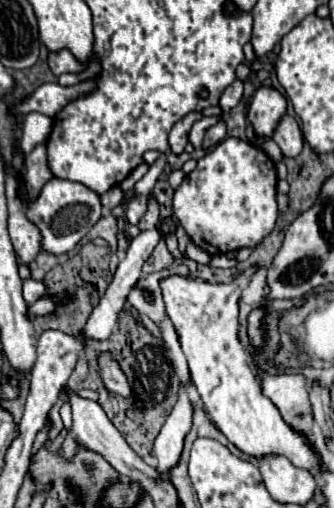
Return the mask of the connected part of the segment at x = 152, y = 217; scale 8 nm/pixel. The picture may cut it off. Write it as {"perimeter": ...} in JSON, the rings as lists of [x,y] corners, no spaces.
{"perimeter":[[[149,195],[147,213],[139,221],[139,229],[149,229],[149,225],[157,225],[157,221],[159,221],[159,203],[157,203],[157,199],[153,195]]]}

